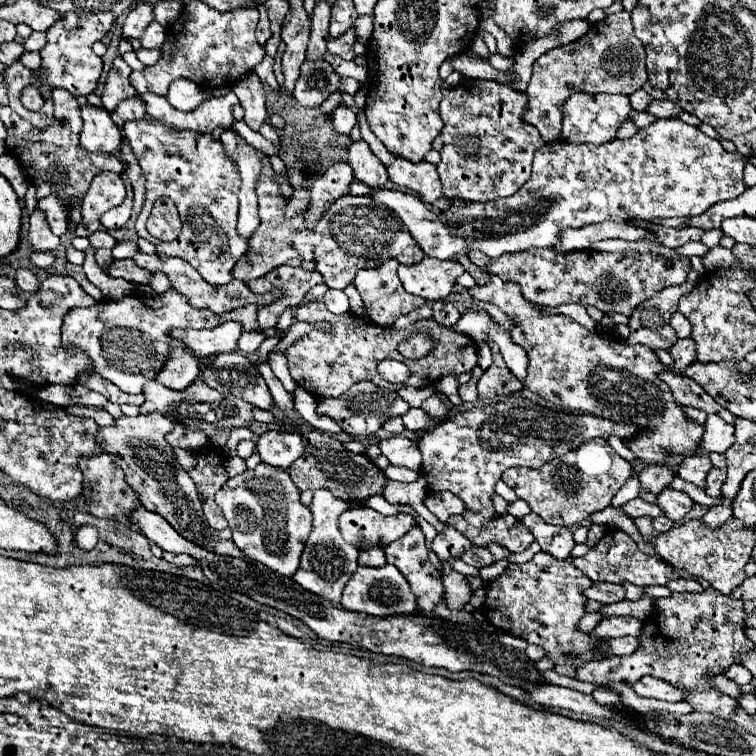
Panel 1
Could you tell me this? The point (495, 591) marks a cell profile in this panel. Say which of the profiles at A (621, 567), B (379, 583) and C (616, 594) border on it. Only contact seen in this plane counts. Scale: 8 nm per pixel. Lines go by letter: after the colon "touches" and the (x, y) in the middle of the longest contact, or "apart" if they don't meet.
A: touches (581, 570)
B: apart
C: touches (584, 589)

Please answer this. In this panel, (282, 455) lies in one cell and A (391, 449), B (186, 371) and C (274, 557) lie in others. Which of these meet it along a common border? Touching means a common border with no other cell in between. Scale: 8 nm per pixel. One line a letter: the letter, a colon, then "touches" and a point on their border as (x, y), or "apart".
A: apart
B: apart
C: touches (273, 466)

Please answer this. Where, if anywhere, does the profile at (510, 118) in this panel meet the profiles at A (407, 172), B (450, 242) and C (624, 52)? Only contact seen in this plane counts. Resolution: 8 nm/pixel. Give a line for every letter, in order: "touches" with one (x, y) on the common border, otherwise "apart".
A: touches (441, 186)
B: touches (507, 196)
C: touches (531, 123)

